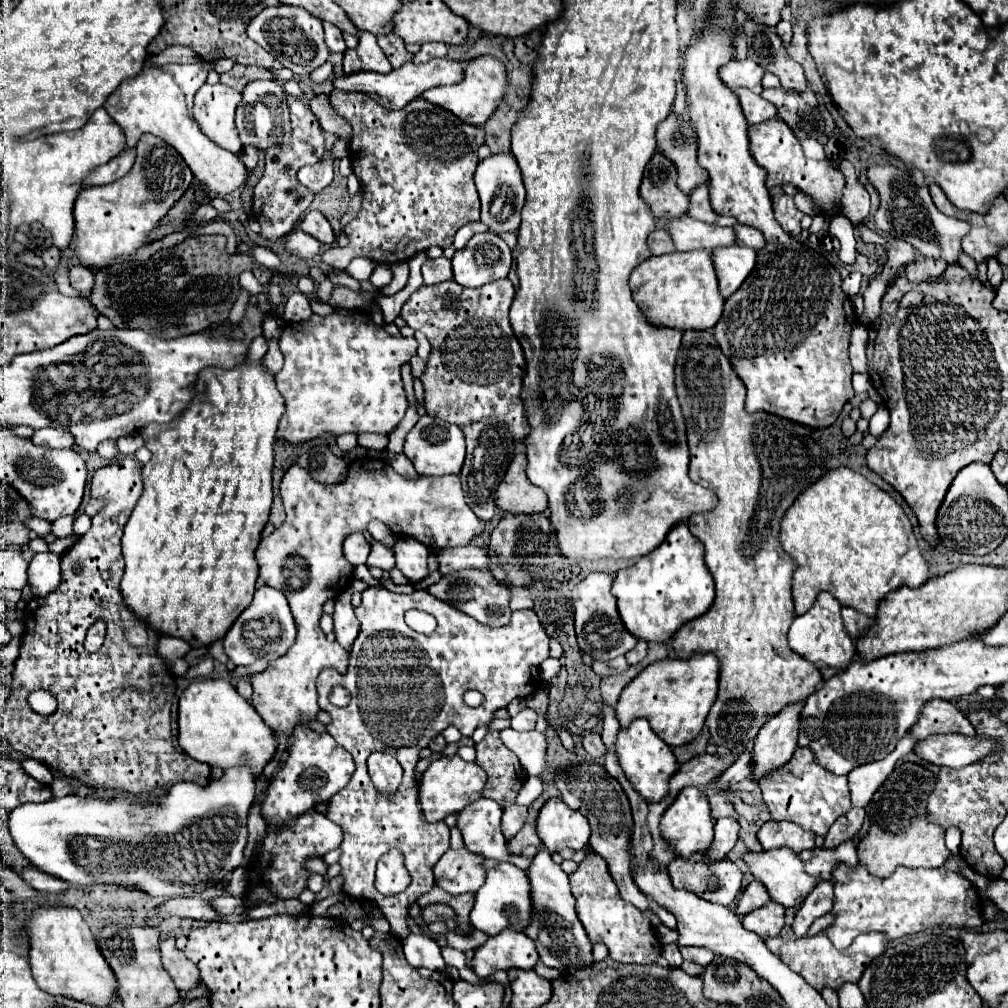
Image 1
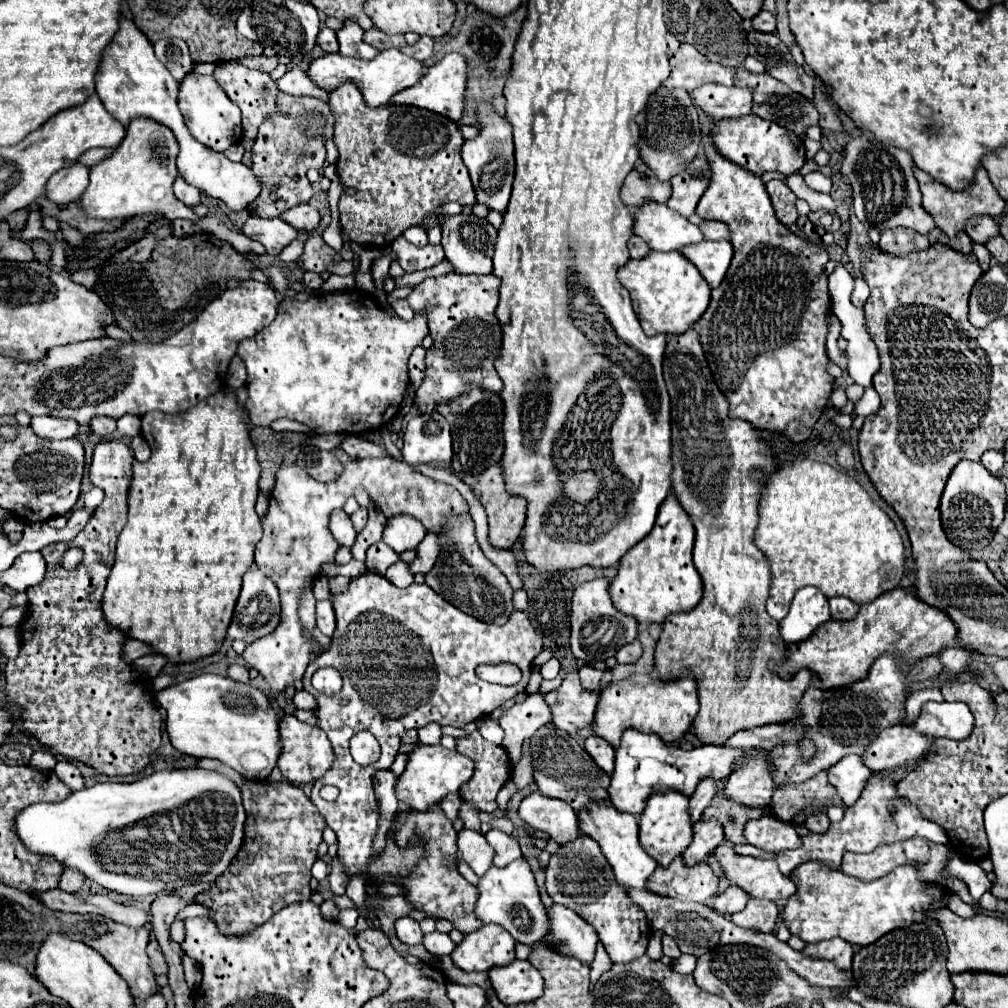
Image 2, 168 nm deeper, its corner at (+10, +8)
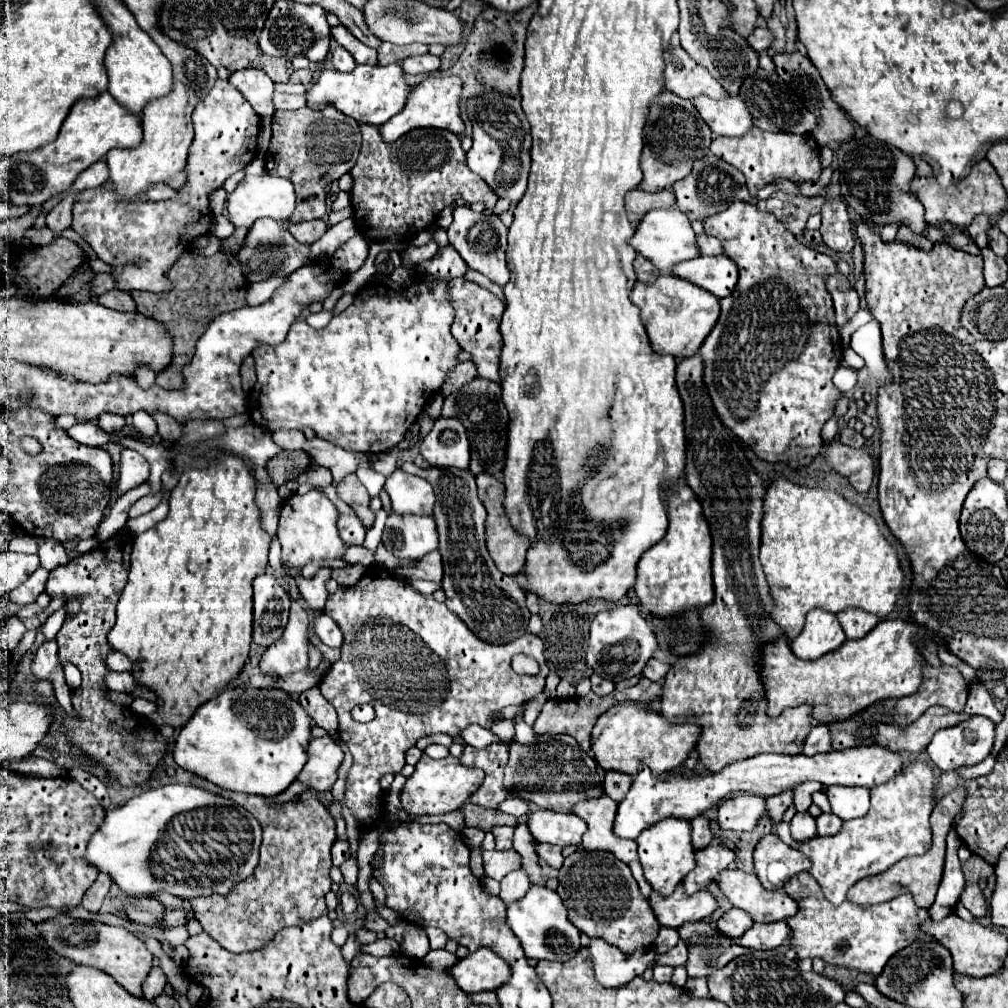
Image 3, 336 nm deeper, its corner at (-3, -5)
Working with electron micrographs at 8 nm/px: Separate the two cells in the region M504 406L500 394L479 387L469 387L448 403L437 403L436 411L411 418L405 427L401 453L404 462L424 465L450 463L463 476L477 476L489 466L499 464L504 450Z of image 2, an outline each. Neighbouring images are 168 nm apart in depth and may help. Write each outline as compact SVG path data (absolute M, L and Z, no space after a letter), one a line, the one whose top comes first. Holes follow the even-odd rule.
M469 387L448 403L437 403L436 411L447 419L452 432L453 457L450 462L455 472L463 476L477 476L489 466L499 464L504 450L504 406L500 394L479 387Z
M437 411L411 418L405 427L401 453L404 462L424 465L452 462L452 432L447 419Z

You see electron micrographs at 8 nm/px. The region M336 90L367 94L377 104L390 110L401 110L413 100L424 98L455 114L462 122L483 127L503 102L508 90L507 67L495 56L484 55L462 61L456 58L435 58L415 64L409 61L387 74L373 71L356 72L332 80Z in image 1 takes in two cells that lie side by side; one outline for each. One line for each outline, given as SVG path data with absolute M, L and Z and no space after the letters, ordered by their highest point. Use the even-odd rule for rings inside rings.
M490 55L468 59L464 67L463 81L458 84L430 88L423 92L422 98L452 112L462 122L483 127L506 96L508 90L507 67L504 67L503 62L500 62L495 56Z
M461 57L456 58L435 58L424 62L423 64L415 64L409 61L403 64L400 68L396 68L387 74L380 74L373 71L356 72L349 76L343 75L341 78L332 80L336 90L343 90L347 92L361 92L367 94L377 104L388 108L390 110L401 110L413 100L422 97L423 92L430 88L435 88L444 85L458 84L463 81L465 72L465 62Z

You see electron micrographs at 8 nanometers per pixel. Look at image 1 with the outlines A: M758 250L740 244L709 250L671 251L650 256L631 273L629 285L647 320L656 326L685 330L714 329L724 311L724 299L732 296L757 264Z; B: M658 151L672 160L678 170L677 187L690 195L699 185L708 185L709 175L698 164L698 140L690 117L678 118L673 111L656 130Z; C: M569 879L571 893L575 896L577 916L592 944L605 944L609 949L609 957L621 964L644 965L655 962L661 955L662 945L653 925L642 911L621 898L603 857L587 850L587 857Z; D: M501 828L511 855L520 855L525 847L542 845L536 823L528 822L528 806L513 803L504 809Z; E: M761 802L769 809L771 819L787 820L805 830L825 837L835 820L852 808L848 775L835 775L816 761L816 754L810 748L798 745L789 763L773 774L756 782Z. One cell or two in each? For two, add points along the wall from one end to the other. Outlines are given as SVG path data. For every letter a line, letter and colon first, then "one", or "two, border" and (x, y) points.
A: two, border (712, 251), (711, 259), (716, 273), (717, 287), (723, 299)
B: one
C: one
D: two, border (527, 821), (517, 831), (507, 841)
E: one

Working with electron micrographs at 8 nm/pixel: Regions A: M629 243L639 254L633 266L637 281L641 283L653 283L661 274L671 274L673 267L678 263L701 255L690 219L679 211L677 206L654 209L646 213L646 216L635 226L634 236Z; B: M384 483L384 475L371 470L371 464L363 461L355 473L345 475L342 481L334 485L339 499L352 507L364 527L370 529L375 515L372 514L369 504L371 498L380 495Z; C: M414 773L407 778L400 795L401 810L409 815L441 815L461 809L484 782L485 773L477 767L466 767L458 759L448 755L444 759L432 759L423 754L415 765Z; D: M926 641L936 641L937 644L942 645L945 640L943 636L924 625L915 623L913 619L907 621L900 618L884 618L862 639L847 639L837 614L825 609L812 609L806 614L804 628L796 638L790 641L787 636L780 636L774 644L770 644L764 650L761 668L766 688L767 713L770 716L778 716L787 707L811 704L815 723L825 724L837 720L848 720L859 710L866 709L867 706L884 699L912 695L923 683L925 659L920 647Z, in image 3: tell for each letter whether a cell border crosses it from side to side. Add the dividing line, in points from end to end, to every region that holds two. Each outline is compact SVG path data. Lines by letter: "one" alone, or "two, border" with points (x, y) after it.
A: two, border (639, 254), (645, 256), (661, 273)
B: two, border (355, 473), (363, 486), (370, 498)
C: one
D: two, border (847, 640), (815, 659), (797, 656), (789, 647), (790, 641)

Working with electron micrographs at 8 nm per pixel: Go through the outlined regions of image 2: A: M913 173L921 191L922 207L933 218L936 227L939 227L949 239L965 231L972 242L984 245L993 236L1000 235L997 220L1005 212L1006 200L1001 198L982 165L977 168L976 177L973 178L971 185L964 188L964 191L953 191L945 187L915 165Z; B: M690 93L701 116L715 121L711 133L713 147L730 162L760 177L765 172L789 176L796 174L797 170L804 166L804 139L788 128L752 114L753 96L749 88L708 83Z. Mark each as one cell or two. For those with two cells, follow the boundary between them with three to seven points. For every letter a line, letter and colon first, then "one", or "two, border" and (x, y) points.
A: two, border (996, 220), (990, 215), (973, 215), (964, 224), (965, 230)
B: two, border (751, 113), (749, 112), (738, 117), (718, 118), (715, 121)

